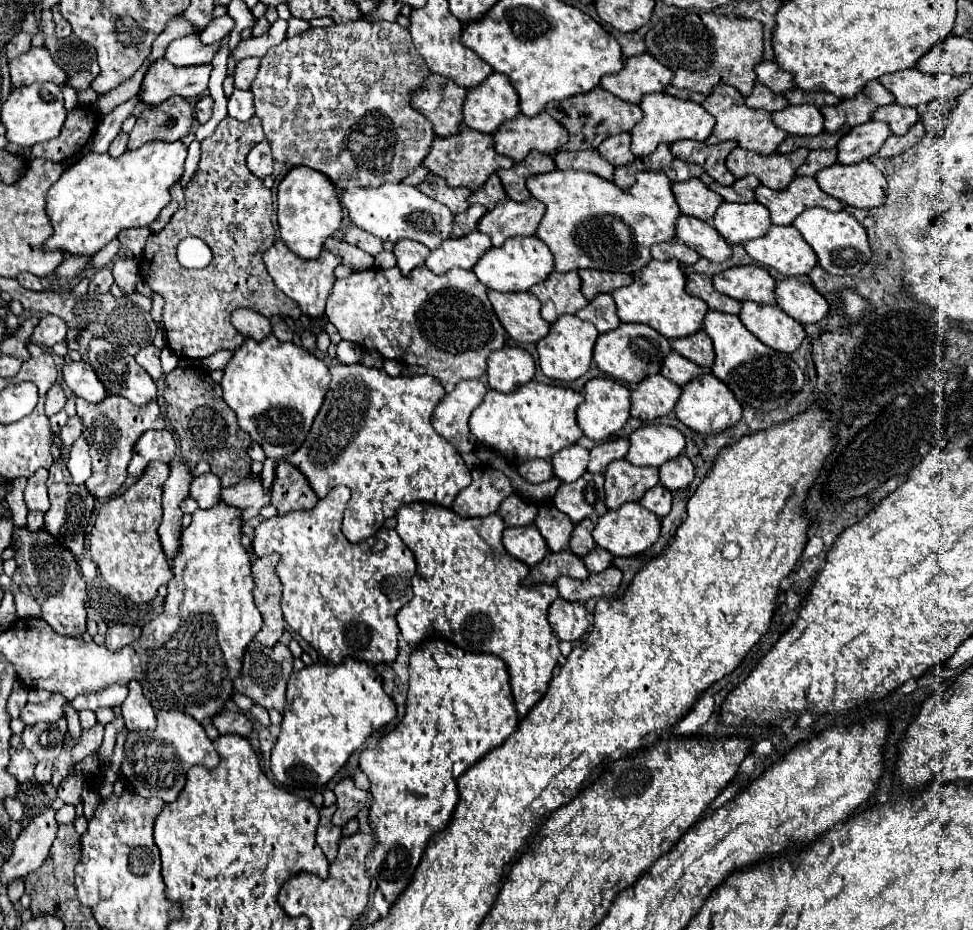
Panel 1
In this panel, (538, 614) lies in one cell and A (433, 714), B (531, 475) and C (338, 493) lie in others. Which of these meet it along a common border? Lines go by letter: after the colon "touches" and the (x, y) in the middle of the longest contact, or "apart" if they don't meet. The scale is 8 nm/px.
A: touches (479, 653)
B: apart
C: touches (410, 580)

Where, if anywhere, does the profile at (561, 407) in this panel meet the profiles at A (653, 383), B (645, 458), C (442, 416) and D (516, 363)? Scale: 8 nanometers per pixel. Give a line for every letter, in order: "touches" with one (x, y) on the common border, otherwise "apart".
A: apart
B: apart
C: touches (469, 419)
D: touches (512, 390)

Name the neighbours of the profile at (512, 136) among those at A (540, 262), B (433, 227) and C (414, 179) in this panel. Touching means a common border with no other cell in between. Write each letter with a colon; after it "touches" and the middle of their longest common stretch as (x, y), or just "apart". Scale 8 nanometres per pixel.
A: apart
B: apart
C: apart

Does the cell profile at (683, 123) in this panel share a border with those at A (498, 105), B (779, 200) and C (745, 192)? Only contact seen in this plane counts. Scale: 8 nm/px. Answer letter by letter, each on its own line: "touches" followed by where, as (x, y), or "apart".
A: apart
B: apart
C: apart

